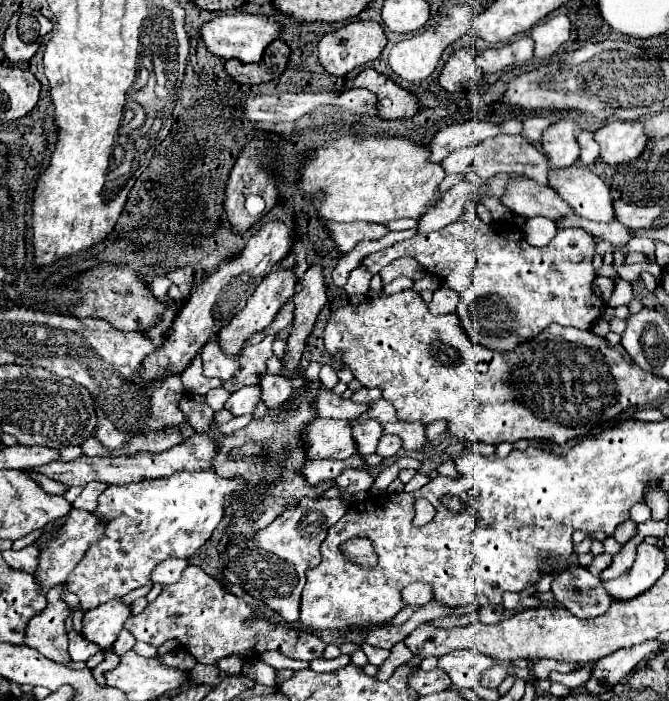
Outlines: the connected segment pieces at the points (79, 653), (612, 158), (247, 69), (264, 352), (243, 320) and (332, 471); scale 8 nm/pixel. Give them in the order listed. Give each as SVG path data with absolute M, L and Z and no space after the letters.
M70 630L68 632L68 638L70 638L70 644L68 644L68 654L74 662L78 660L88 660L92 654L96 654L100 650L98 644L92 644L90 640L84 640L84 636L80 636L80 632L76 630Z
M608 122L594 132L596 142L600 144L600 158L608 164L624 164L638 158L650 138L644 134L642 122Z
M274 40L266 50L260 62L252 62L252 64L242 64L238 60L226 60L224 62L224 70L228 72L228 76L238 82L238 84L262 84L262 82L270 82L274 78L278 78L288 62L288 54L290 48L286 46L284 40Z
M266 336L264 342L260 344L244 344L242 348L242 360L240 360L240 372L236 374L236 378L232 382L226 382L224 388L228 392L234 392L242 386L248 384L258 384L260 376L266 374L266 362L268 358L274 356L272 352L272 344L274 344L276 336Z
M278 266L276 270L272 270L272 272L260 282L260 286L254 290L254 294L248 298L246 306L228 322L228 326L226 326L224 330L220 330L218 342L220 342L220 346L224 348L224 352L228 352L228 354L238 354L240 348L242 348L242 344L244 344L252 334L264 330L264 328L270 324L270 320L276 316L276 312L284 306L284 302L294 296L296 284L298 284L298 278L296 278L296 274L294 274L294 268Z
M360 454L350 456L348 460L306 460L302 466L302 474L306 478L308 484L316 486L320 482L334 482L336 476L340 476L340 472L344 468L364 468L368 470L370 466L364 462L364 458Z

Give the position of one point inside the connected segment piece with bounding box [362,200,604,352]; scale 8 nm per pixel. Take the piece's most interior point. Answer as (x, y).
(509, 291)

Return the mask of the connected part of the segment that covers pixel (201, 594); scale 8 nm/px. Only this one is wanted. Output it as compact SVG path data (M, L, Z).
M186 566L176 584L166 586L162 594L144 608L144 612L126 622L126 630L130 630L136 640L148 642L156 648L170 638L180 638L182 646L202 664L214 664L218 658L232 654L248 654L246 658L256 658L266 650L278 650L284 656L298 660L314 660L322 656L326 646L318 636L306 630L298 630L294 626L288 628L252 616L252 610L244 600L230 594L218 580L208 576L198 566Z

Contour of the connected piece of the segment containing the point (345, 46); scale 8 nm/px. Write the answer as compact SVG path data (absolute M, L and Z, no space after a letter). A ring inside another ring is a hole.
M356 20L356 22L350 22L348 26L344 26L344 28L340 28L338 32L324 34L318 42L318 58L320 58L322 66L326 68L326 72L330 72L334 76L344 76L350 70L354 70L354 68L358 68L366 62L376 60L384 46L386 46L386 36L384 36L384 30L378 22Z

